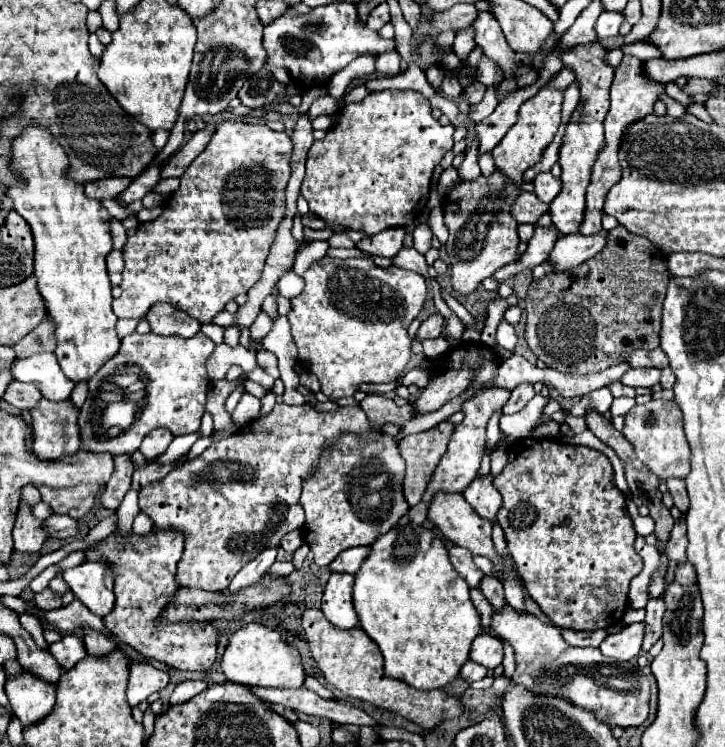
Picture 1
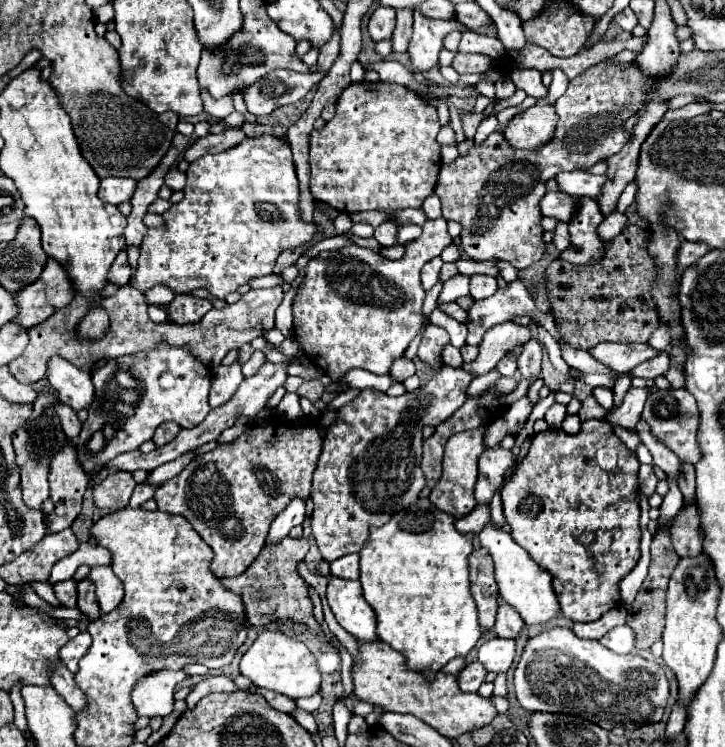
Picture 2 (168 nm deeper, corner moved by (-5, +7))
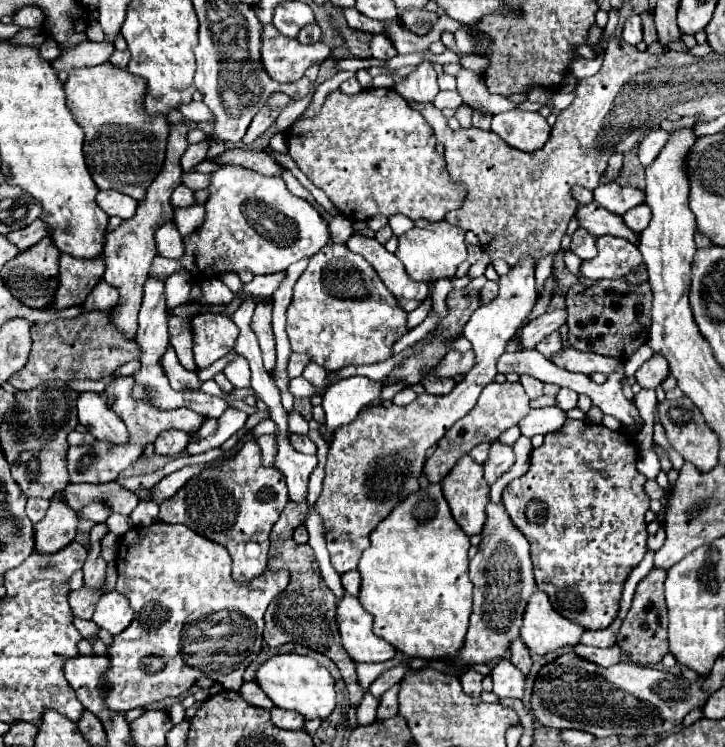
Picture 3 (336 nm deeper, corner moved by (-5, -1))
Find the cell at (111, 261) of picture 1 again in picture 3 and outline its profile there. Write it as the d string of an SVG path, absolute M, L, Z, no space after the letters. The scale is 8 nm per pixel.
M102 280L102 282L90 292L88 300L82 304L82 312L92 312L92 310L106 312L108 308L112 310L116 302L118 302L118 292L114 292L114 288L110 288L110 286Z

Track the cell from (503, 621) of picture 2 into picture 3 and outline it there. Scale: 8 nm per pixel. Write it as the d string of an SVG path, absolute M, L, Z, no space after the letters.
M516 640L514 646L510 646L510 652L512 652L510 662L526 676L526 674L530 672L530 668L532 668L532 660L530 660L530 654L528 654L528 650L524 648L522 640Z

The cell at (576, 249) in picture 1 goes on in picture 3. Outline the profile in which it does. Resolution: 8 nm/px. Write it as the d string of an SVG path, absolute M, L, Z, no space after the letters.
M640 204L640 206L634 206L630 212L626 212L622 218L634 232L642 232L650 222L652 212L650 212L648 204Z

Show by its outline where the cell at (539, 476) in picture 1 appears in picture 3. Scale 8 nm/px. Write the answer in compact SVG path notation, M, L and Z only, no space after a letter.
M566 418L564 432L544 436L544 444L532 450L530 470L512 480L502 494L502 502L532 546L534 576L542 592L548 594L550 604L564 618L582 624L586 630L608 628L620 610L620 596L624 582L632 568L646 554L646 522L644 514L650 508L650 498L644 492L646 476L636 470L638 446L624 432L612 432L602 424Z

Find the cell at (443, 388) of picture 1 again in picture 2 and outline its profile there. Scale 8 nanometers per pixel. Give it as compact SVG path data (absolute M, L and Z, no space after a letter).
M502 322L490 328L484 334L484 340L478 346L478 356L472 362L464 362L462 370L470 372L472 376L480 376L496 368L496 364L512 350L516 344L526 344L530 340L528 326L516 326L514 322Z

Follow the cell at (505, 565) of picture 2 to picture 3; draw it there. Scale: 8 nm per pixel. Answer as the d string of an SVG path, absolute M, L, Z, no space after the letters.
M534 592L534 598L530 598L522 624L522 642L530 652L544 656L564 646L576 646L580 644L582 634L584 628L562 618L552 608L544 592Z

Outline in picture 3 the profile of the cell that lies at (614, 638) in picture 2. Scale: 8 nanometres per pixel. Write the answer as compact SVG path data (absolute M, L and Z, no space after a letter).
M578 644L578 646L574 646L574 654L578 658L594 662L594 664L598 664L602 668L618 664L618 660L620 660L620 648L618 646L614 646L614 648L592 648L592 646Z

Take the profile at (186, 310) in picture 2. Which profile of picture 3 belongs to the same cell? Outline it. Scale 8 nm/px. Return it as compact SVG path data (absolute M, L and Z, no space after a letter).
M198 314L192 318L194 356L198 368L208 368L218 358L224 358L236 344L238 328L222 314Z

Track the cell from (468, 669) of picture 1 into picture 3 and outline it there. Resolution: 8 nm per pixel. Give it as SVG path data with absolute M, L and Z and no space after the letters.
M468 670L468 672L464 672L462 676L460 676L460 684L462 684L462 688L464 688L464 692L466 694L470 694L470 696L480 696L480 692L482 692L482 674L478 674L476 670Z

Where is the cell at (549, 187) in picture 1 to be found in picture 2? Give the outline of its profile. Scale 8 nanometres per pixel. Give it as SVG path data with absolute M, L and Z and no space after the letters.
M560 172L554 176L558 190L566 192L570 196L590 196L590 198L598 198L600 186L604 184L604 176L594 176L594 174L586 174L586 172Z

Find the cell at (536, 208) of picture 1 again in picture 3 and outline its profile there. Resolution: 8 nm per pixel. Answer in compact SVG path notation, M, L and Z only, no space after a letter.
M592 202L588 206L580 206L576 212L576 218L582 228L586 228L594 236L620 236L626 238L630 244L638 246L640 244L640 234L630 230L622 216L606 210L598 202Z

